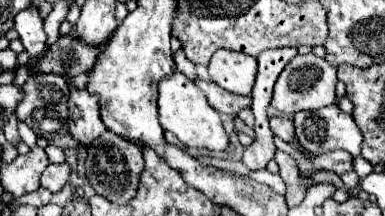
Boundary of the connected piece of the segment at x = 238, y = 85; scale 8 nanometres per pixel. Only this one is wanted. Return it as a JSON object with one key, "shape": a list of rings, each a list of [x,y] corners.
{"shape":[[[220,50],[212,56],[208,70],[212,82],[232,94],[250,94],[256,80],[256,58],[232,50]]]}

